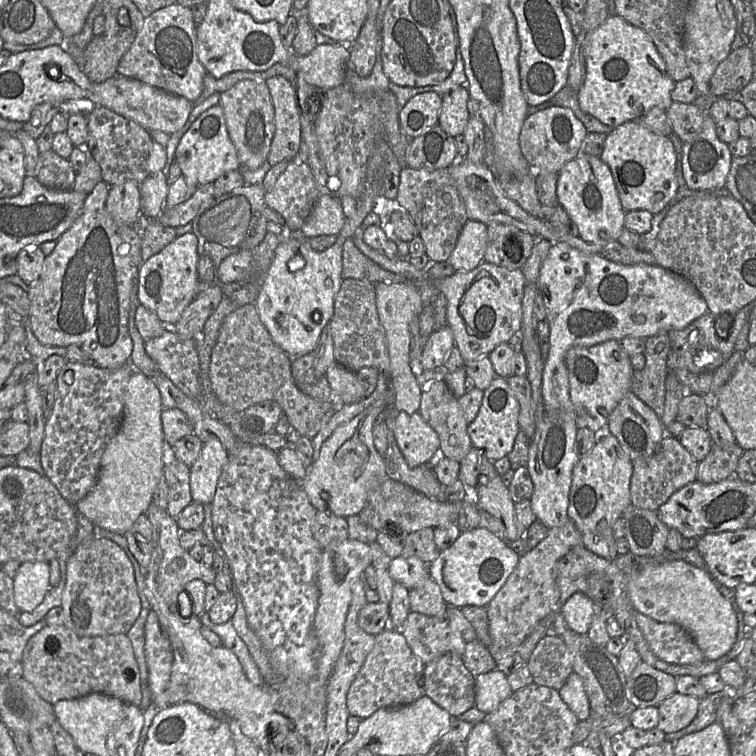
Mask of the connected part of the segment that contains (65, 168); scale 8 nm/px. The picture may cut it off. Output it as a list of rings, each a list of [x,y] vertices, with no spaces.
[[[53,149],[40,154],[37,179],[47,188],[66,191],[73,189],[77,172],[69,159]]]

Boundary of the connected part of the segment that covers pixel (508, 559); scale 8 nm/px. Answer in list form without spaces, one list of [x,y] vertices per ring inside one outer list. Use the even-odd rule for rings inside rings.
[[[478,527],[461,532],[448,549],[439,552],[437,558],[429,564],[429,573],[438,584],[442,596],[448,605],[458,608],[466,605],[487,607],[516,568],[519,559],[520,555],[505,540],[485,528]]]

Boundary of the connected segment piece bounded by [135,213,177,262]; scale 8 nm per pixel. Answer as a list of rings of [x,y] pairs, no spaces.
[[[141,213],[135,225],[141,231],[142,260],[145,262],[175,240],[176,228],[162,224],[157,218],[148,218]]]

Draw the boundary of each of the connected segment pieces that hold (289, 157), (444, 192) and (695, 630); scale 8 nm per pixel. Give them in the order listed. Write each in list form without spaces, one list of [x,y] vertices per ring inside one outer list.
[[[283,76],[265,81],[275,110],[275,132],[267,161],[271,166],[281,161],[293,161],[299,154],[301,127],[296,104],[296,92]]]
[[[403,165],[399,175],[397,201],[401,210],[410,215],[423,240],[426,255],[432,262],[447,261],[453,251],[462,227],[468,220],[466,209],[459,196],[448,168],[437,170],[413,169]]]
[[[683,560],[639,565],[627,576],[627,593],[636,611],[659,621],[675,623],[690,633],[706,660],[716,660],[730,651],[737,638],[738,621],[731,603],[719,591],[719,584],[708,569]]]

